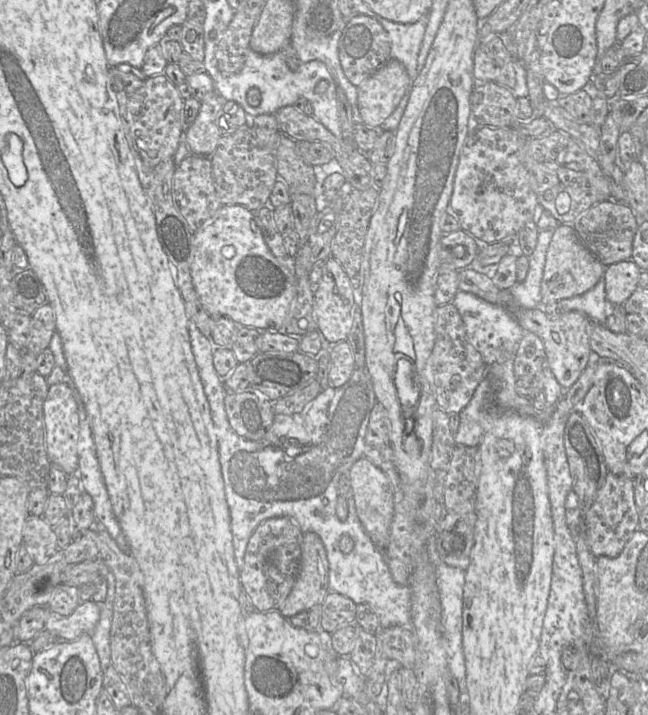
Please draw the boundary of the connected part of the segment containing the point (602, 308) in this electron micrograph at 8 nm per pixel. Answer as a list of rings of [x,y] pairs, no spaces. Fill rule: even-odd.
[[[604,274],[598,283],[587,292],[559,300],[563,312],[577,311],[591,321],[604,324],[612,305],[606,299]]]

